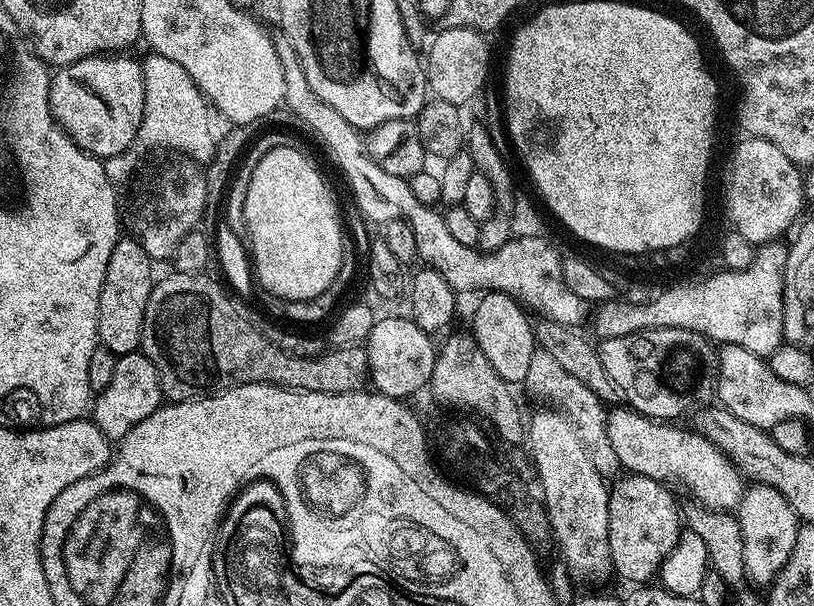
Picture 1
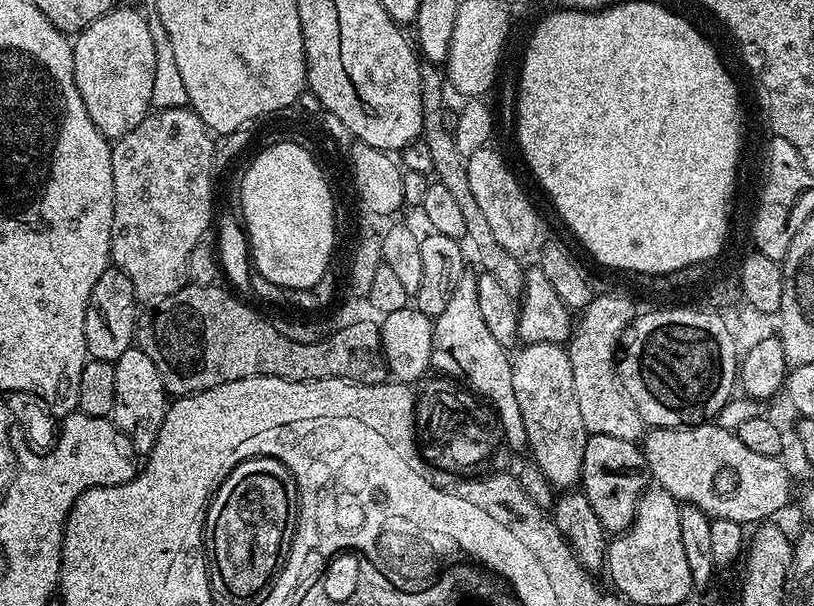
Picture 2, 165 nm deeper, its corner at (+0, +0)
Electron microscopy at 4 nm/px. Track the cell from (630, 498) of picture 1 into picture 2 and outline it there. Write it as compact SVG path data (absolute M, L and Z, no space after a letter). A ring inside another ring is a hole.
M591 434L586 442L586 454L582 468L582 491L598 514L605 533L619 534L628 531L634 522L640 505L640 497L649 487L650 473L644 453L637 442L626 442L622 438L610 438L606 434Z

